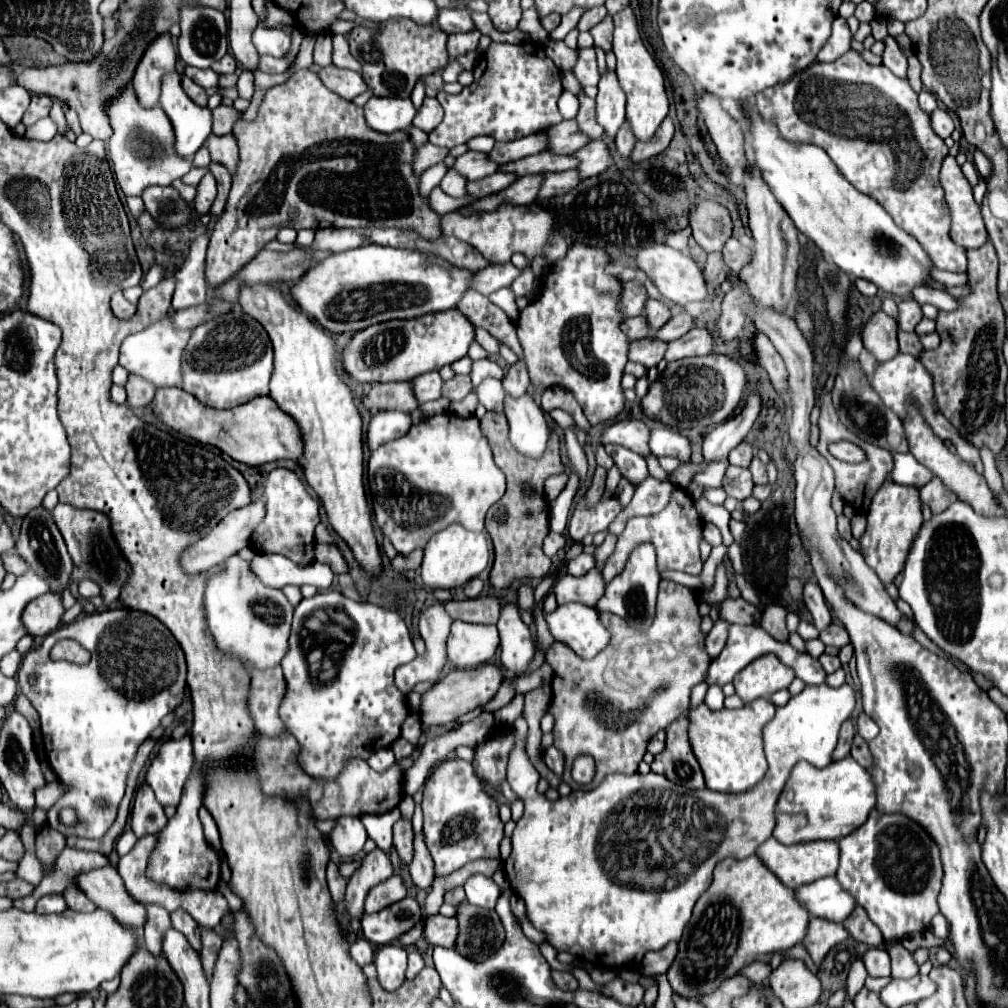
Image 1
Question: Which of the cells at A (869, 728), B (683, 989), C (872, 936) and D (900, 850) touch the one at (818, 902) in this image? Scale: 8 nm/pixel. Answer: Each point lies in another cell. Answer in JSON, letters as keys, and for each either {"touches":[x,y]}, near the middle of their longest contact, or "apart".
{"A":"apart","B":{"touches":[801,904]},"C":{"touches":[850,914]},"D":{"touches":[846,889]}}

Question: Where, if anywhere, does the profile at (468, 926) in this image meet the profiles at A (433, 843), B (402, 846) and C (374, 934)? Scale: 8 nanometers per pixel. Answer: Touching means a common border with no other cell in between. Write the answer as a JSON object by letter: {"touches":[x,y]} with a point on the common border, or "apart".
{"A":"apart","B":"apart","C":"apart"}

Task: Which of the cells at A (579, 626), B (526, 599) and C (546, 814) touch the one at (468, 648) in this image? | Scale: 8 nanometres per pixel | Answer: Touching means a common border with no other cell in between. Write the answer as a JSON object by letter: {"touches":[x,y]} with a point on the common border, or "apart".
{"A":"apart","B":"apart","C":"apart"}

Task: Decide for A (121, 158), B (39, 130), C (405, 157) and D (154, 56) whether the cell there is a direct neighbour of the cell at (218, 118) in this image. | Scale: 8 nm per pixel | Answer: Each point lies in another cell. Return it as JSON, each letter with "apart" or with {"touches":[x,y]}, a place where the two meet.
{"A":"apart","B":"apart","C":{"touches":[233,123]},"D":"apart"}

